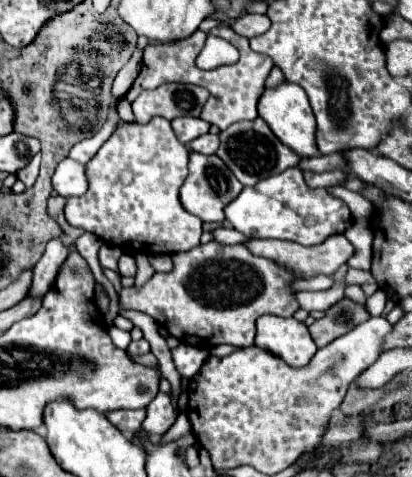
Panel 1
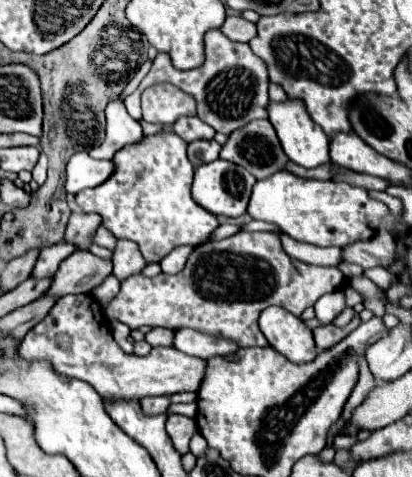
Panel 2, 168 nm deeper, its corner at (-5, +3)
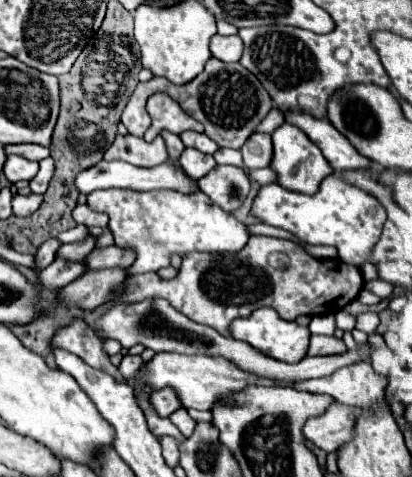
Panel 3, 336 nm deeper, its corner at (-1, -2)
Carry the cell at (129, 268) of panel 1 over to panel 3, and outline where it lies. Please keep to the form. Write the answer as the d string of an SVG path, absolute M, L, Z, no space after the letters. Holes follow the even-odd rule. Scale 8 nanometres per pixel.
M77 225L76 227L61 232L58 235L58 239L61 240L62 243L72 243L72 242L78 242L80 240L83 240L84 238L87 238L90 235L88 232L88 229L84 225Z

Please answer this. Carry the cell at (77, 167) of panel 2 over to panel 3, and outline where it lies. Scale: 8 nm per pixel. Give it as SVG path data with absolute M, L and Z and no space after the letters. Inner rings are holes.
M112 160L112 162L98 162L96 166L92 166L90 170L84 170L78 174L76 178L76 186L82 194L90 194L94 190L102 190L102 188L130 188L130 190L176 190L180 194L192 194L198 190L198 182L188 178L180 166L172 160L164 162L162 166L154 166L150 170L142 170L138 166L130 166L128 162L120 162L120 160Z

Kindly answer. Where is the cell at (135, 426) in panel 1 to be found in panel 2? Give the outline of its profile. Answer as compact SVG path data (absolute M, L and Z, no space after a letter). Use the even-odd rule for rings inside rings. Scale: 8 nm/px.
M146 397L140 401L144 415L162 415L170 405L170 397Z

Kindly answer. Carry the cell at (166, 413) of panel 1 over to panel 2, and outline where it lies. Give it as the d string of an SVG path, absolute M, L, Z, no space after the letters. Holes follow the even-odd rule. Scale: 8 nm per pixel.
M168 413L166 431L168 431L174 447L184 455L184 453L188 453L188 443L192 439L194 431L198 431L198 429L196 429L196 421L192 417L178 415L178 413Z

